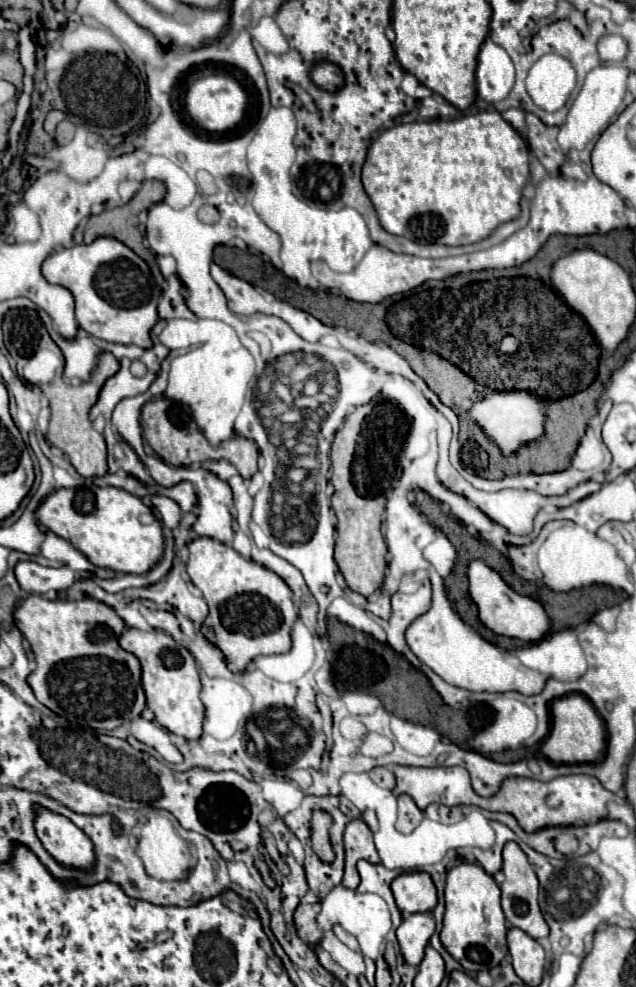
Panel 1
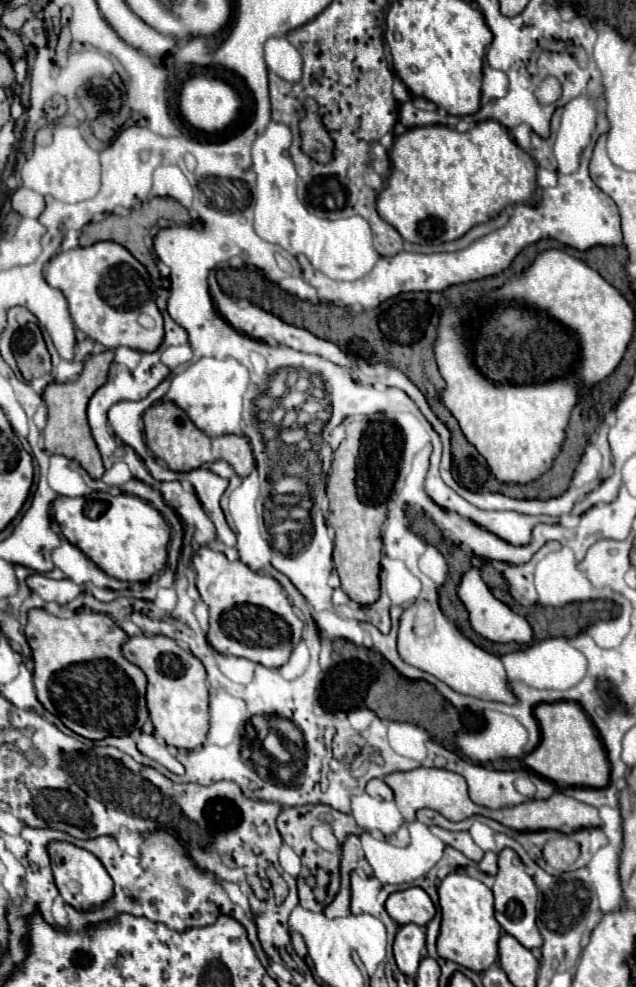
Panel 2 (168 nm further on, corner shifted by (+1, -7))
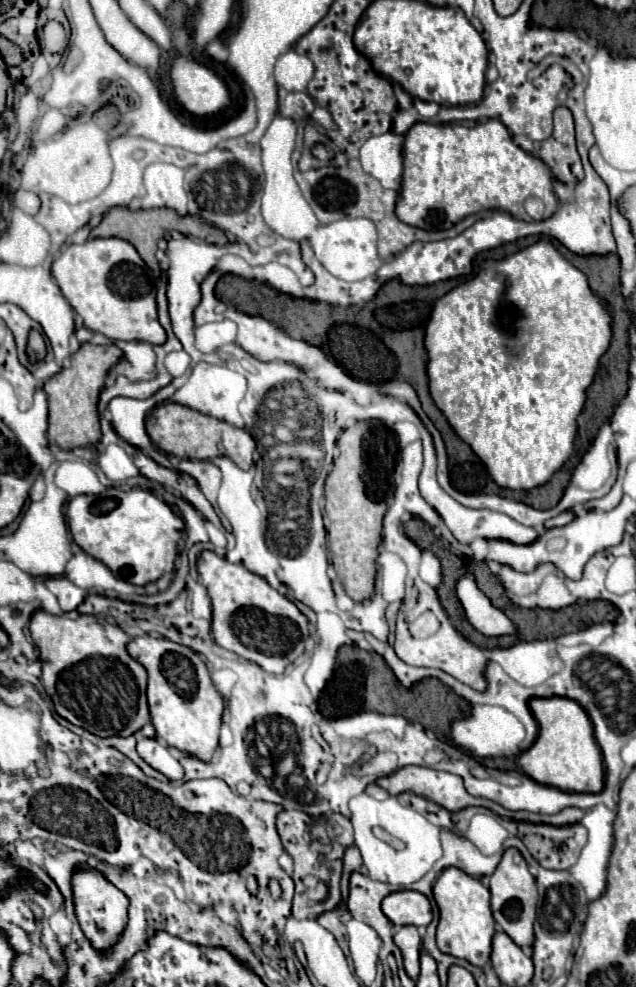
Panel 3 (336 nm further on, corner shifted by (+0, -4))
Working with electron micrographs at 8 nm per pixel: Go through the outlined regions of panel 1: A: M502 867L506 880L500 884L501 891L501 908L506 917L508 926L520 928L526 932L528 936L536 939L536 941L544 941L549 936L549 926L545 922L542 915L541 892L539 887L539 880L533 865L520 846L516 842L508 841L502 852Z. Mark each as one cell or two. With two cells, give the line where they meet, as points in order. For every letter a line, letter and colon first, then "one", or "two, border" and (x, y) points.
A: one

